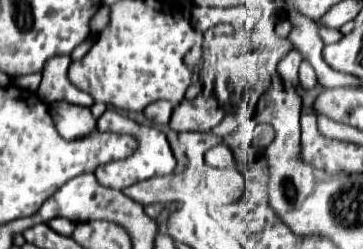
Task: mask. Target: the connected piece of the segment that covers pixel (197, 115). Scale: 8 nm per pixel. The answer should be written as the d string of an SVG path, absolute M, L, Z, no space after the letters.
M198 94L194 100L182 100L170 118L170 128L176 132L210 132L224 118L220 102L210 94Z

